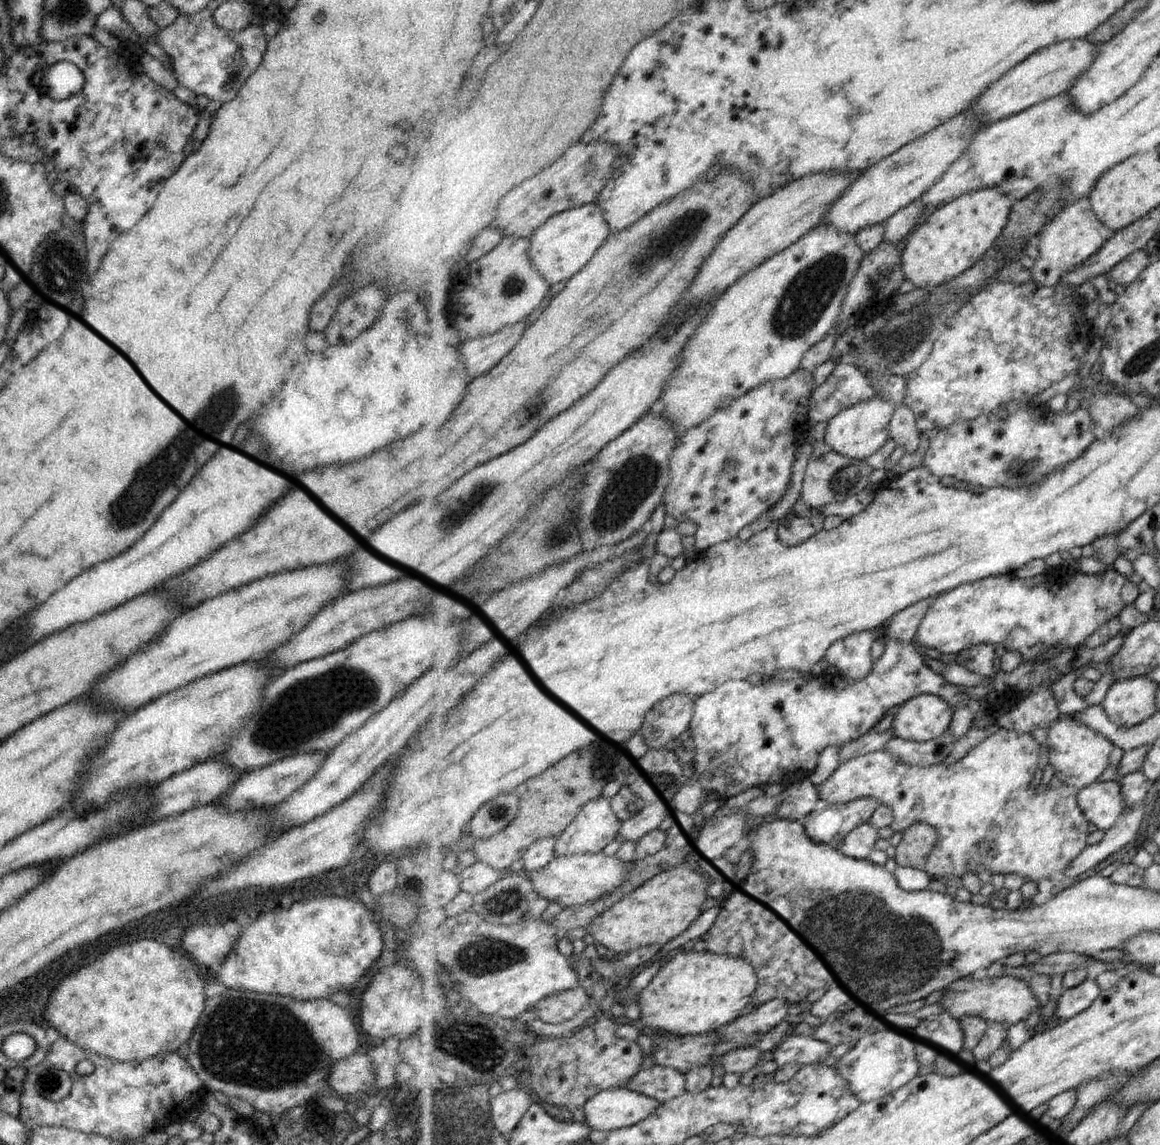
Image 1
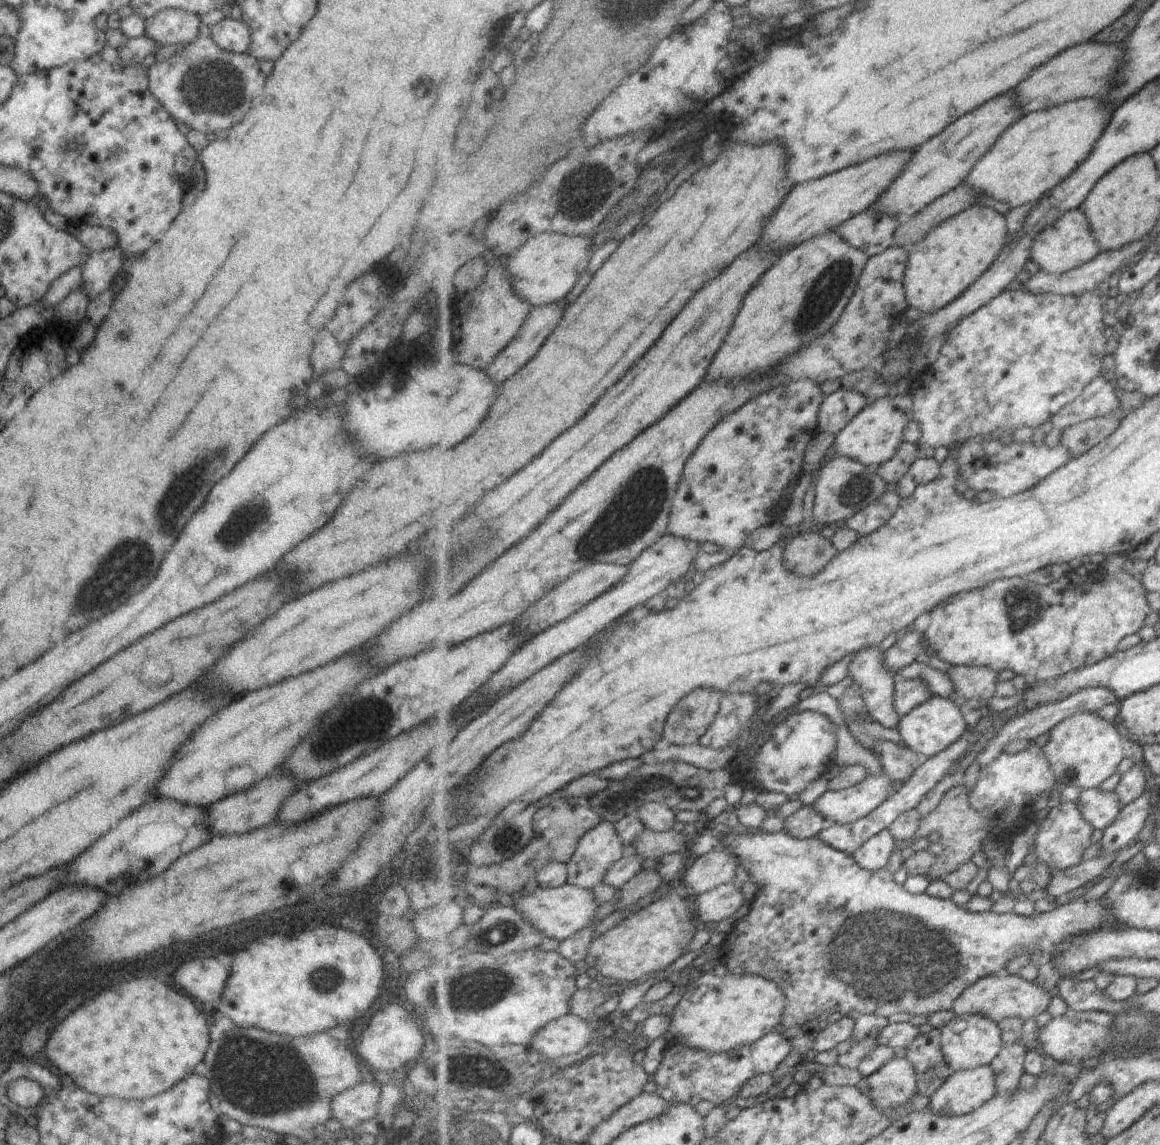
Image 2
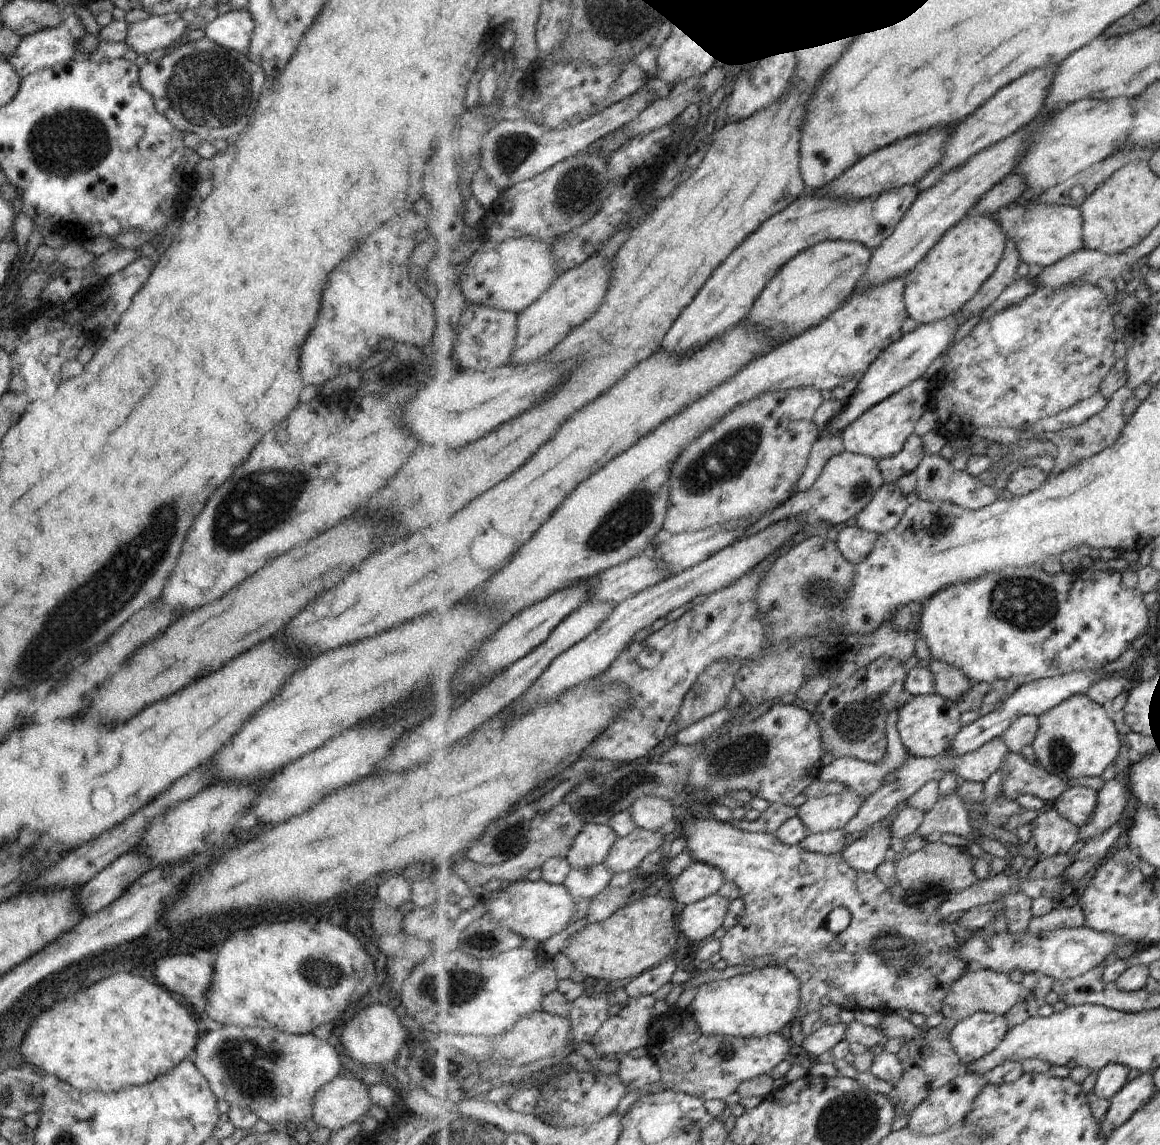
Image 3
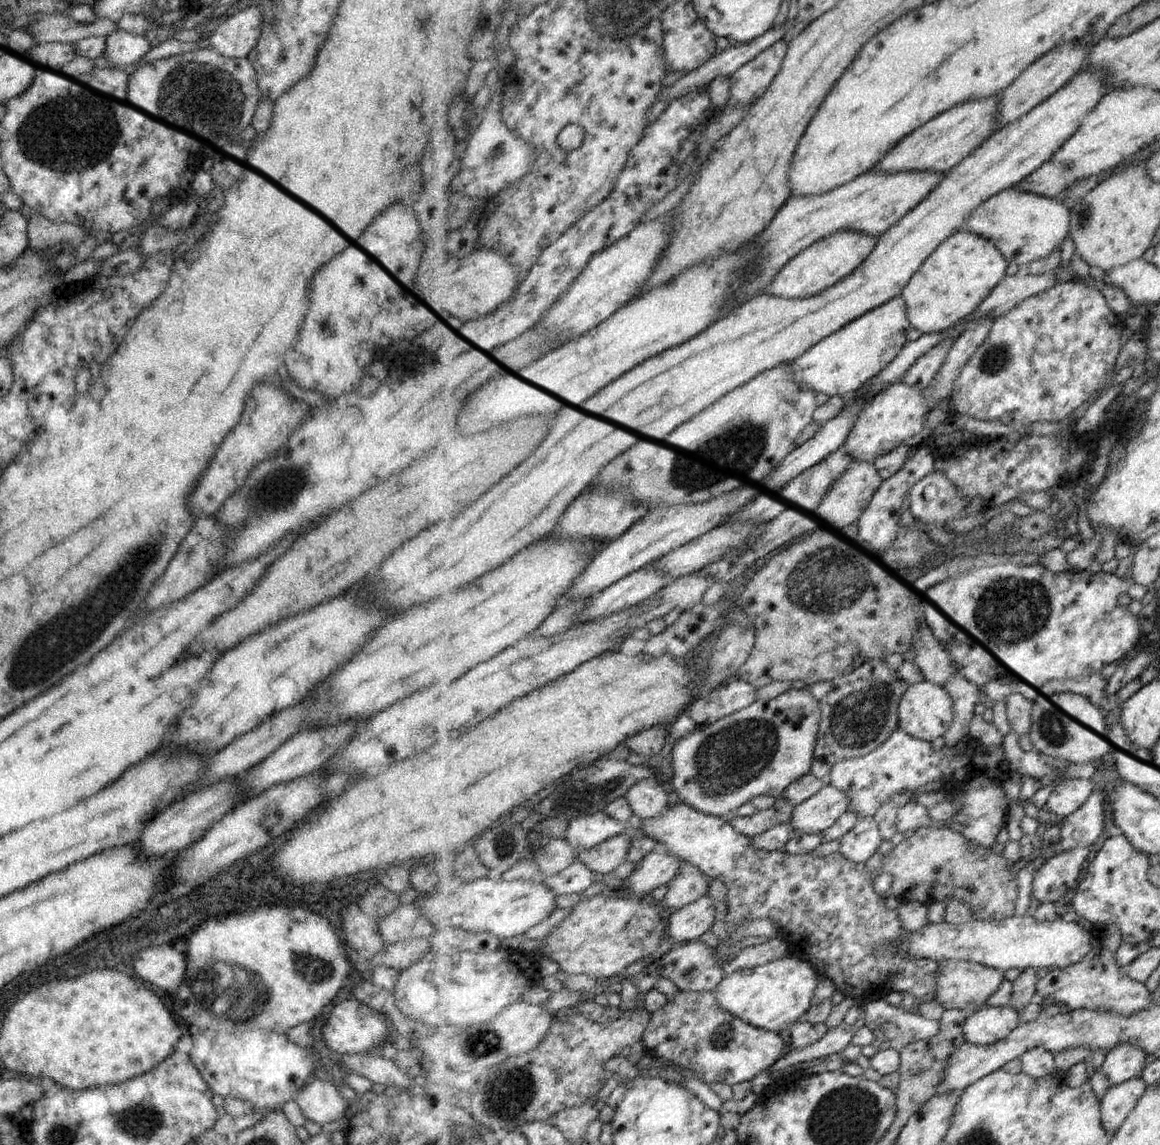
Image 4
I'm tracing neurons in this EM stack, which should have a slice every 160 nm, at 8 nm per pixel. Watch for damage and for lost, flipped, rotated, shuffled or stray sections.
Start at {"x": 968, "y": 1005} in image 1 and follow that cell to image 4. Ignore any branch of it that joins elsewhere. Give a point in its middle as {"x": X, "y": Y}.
{"x": 960, "y": 984}

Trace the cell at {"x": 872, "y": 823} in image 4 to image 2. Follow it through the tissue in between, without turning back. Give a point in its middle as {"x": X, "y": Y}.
{"x": 876, "y": 853}

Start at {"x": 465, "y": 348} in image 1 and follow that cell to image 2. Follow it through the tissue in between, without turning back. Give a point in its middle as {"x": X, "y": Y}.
{"x": 543, "y": 321}

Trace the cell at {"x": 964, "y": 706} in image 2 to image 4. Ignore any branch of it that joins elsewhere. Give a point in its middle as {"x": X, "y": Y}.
{"x": 935, "y": 662}

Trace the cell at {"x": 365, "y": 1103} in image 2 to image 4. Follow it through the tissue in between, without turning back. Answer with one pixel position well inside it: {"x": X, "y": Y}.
{"x": 319, "y": 1102}

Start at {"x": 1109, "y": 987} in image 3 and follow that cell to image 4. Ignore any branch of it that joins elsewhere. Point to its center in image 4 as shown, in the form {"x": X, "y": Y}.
{"x": 1098, "y": 984}

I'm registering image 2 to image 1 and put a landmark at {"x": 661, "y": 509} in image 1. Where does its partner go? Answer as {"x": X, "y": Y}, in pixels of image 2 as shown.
{"x": 673, "y": 523}

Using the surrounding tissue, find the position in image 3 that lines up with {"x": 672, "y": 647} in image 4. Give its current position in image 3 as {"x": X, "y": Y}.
{"x": 667, "y": 656}

